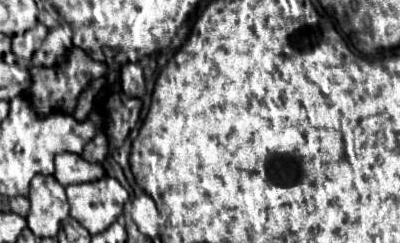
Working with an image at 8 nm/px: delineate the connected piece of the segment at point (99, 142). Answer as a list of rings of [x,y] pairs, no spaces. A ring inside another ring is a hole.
[[[105,134],[95,136],[95,138],[87,144],[87,148],[85,148],[85,152],[83,152],[81,156],[83,156],[87,162],[103,162],[105,156],[107,156],[107,136],[105,136]]]

